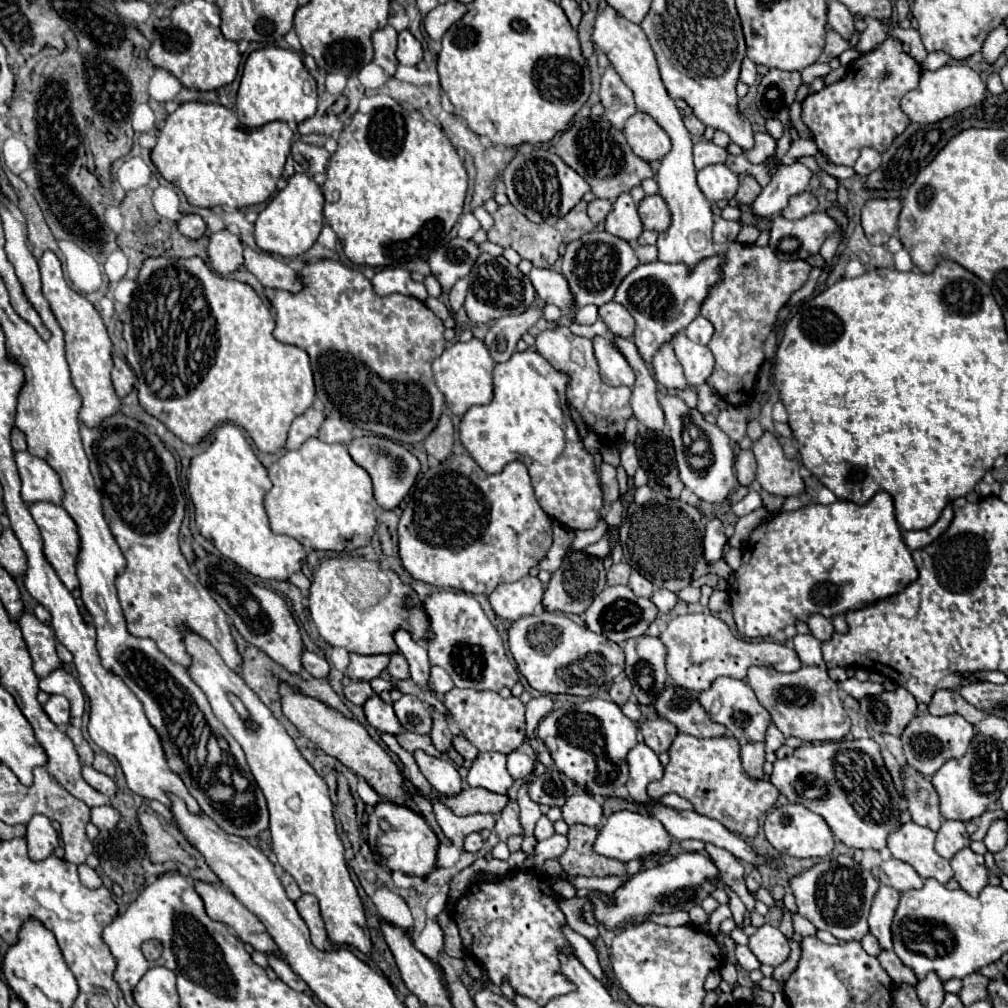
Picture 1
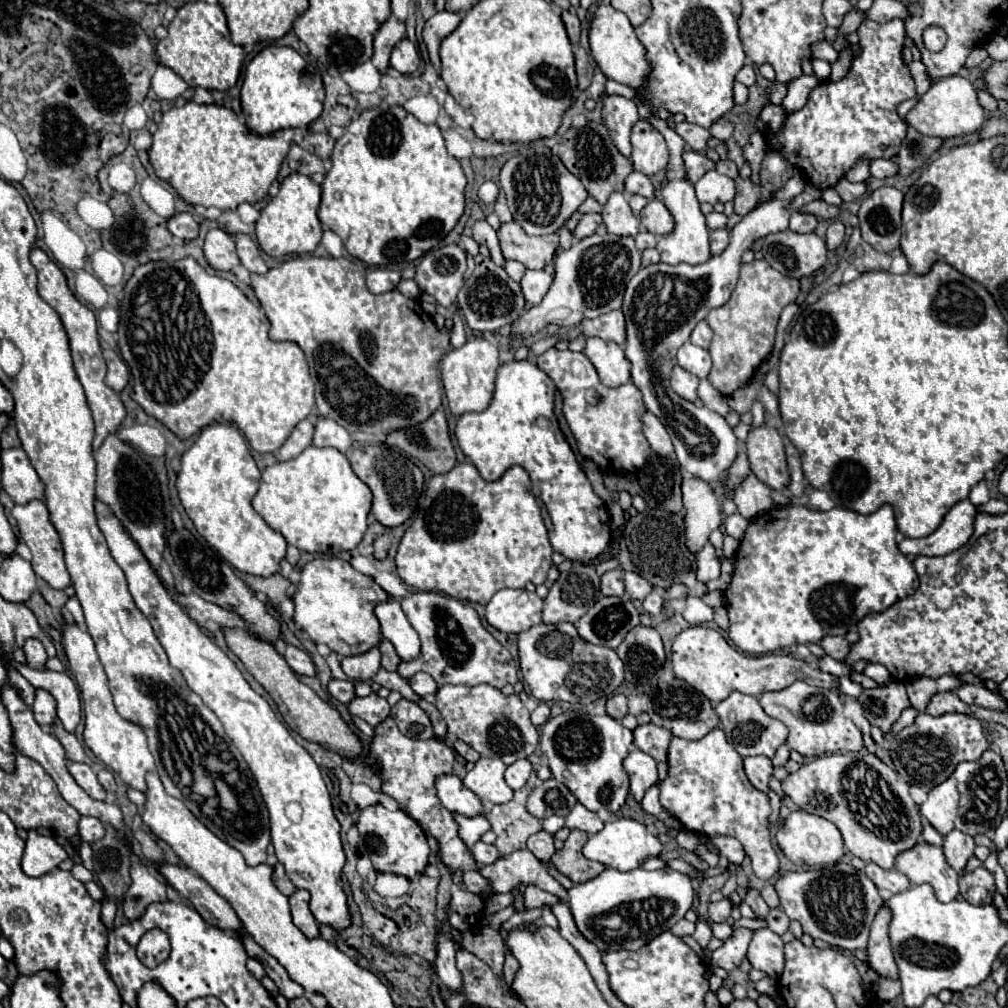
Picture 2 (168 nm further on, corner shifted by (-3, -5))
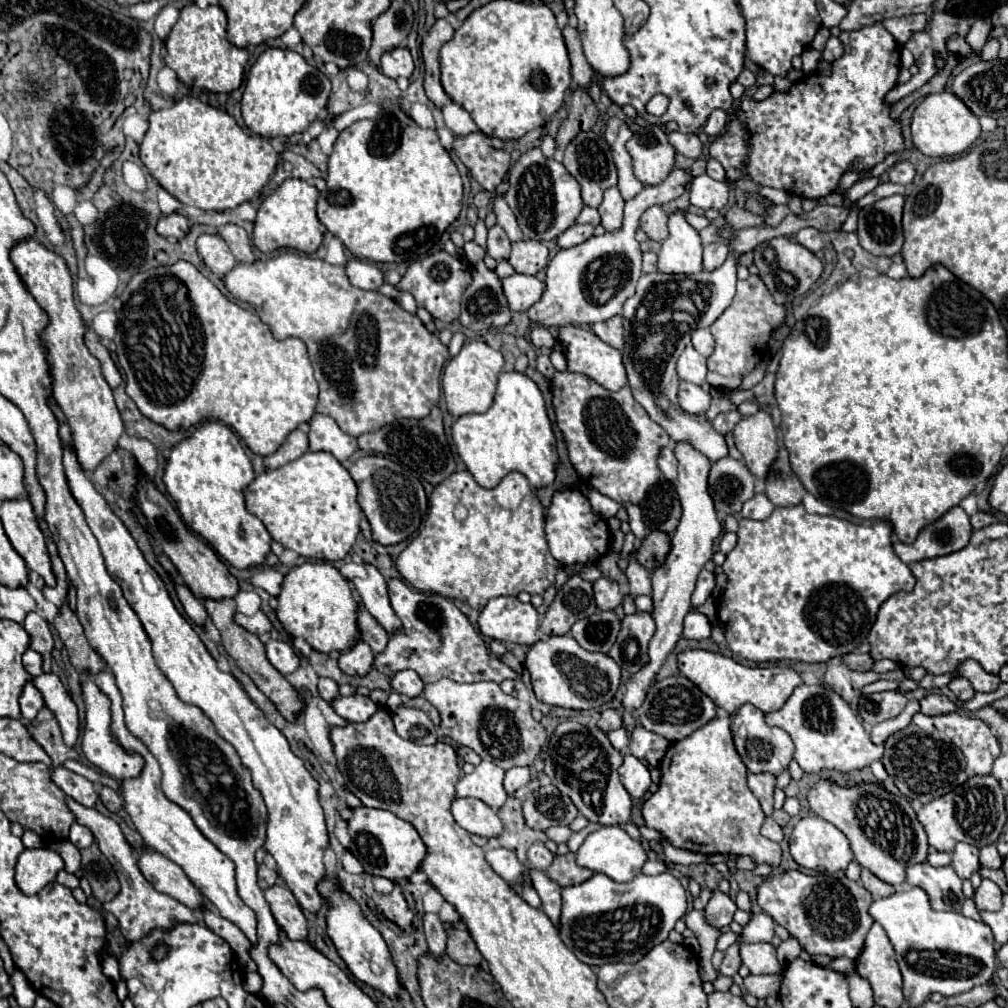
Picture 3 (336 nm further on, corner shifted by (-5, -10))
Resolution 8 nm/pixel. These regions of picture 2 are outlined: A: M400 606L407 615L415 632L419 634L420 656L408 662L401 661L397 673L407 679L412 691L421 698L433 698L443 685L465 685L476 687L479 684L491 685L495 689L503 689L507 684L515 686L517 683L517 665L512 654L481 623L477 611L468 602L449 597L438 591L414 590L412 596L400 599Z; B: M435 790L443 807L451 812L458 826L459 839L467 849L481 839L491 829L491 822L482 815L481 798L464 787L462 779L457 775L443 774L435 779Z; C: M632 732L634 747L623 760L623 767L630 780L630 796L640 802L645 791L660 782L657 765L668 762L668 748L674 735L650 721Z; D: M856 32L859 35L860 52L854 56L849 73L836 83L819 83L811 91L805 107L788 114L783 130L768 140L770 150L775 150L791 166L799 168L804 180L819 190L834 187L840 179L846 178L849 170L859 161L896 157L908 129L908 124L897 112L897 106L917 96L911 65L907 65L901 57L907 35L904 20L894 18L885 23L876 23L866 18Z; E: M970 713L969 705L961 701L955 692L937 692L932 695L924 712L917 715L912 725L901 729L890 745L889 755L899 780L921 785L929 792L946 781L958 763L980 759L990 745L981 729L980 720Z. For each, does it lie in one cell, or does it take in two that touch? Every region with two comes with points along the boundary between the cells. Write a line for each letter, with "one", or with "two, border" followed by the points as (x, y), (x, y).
A: two, border (407, 679), (415, 672), (424, 671), (440, 685)
B: two, border (452, 814), (465, 814), (467, 816), (481, 814)
C: two, border (634, 747), (648, 753), (657, 762)
D: one
E: two, border (924, 712), (926, 711), (932, 716), (938, 716), (946, 712), (970, 714)

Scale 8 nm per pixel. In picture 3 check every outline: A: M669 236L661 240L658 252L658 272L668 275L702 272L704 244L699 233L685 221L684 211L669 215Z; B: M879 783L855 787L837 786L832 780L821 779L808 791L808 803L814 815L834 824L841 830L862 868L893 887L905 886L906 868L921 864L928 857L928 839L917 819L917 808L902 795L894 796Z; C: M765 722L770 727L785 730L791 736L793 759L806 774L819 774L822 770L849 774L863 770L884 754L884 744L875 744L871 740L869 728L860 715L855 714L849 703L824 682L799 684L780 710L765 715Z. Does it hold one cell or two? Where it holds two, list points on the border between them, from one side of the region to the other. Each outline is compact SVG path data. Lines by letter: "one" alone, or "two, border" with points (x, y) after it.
A: one
B: one
C: one

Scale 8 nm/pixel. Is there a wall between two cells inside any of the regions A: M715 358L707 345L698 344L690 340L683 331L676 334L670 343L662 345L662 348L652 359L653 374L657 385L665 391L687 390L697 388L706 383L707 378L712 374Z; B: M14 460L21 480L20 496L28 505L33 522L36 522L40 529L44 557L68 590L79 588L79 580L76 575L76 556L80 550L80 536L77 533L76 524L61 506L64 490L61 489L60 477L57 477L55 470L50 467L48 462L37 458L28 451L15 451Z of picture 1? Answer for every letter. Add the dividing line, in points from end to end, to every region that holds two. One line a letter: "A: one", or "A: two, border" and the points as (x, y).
A: two, border (668, 343), (671, 345), (682, 368), (684, 377), (691, 387)
B: two, border (26, 504), (32, 501), (45, 500), (60, 505)

